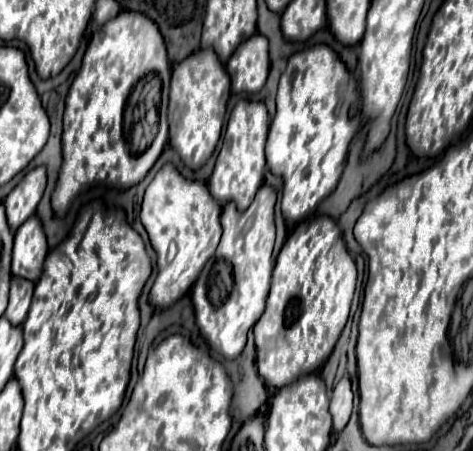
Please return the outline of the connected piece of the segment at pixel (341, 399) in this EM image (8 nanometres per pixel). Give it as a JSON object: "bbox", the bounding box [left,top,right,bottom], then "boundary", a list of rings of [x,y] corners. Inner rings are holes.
{"bbox":[329,375,353,433],"boundary":[[[347,375],[335,385],[329,411],[333,415],[335,433],[341,433],[345,429],[349,417],[351,417],[351,411],[353,411],[353,393],[351,393],[351,383],[349,383]]]}

